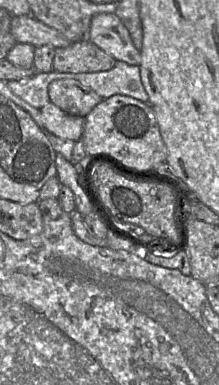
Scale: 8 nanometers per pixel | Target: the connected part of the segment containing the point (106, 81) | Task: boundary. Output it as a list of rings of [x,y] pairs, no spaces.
[[[116,61],[115,66],[108,71],[92,73],[62,73],[62,79],[77,80],[90,87],[102,99],[113,95],[130,95],[129,83],[136,83],[136,89],[145,91],[141,81],[139,66]]]

